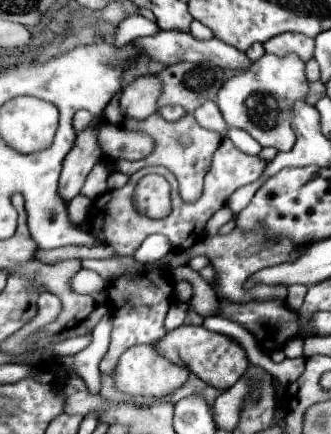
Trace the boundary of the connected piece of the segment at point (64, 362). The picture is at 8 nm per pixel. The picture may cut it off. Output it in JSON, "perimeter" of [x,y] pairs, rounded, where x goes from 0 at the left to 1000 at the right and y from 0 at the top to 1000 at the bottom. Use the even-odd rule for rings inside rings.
{"perimeter":[[[320,721],[278,758],[278,776],[284,776],[278,790],[236,818],[187,823],[175,832],[175,846],[224,850],[260,878],[260,892],[272,906],[302,906],[302,892],[308,892],[308,859],[296,850],[296,836],[308,832],[326,804],[332,763],[338,763],[338,721]]]}

